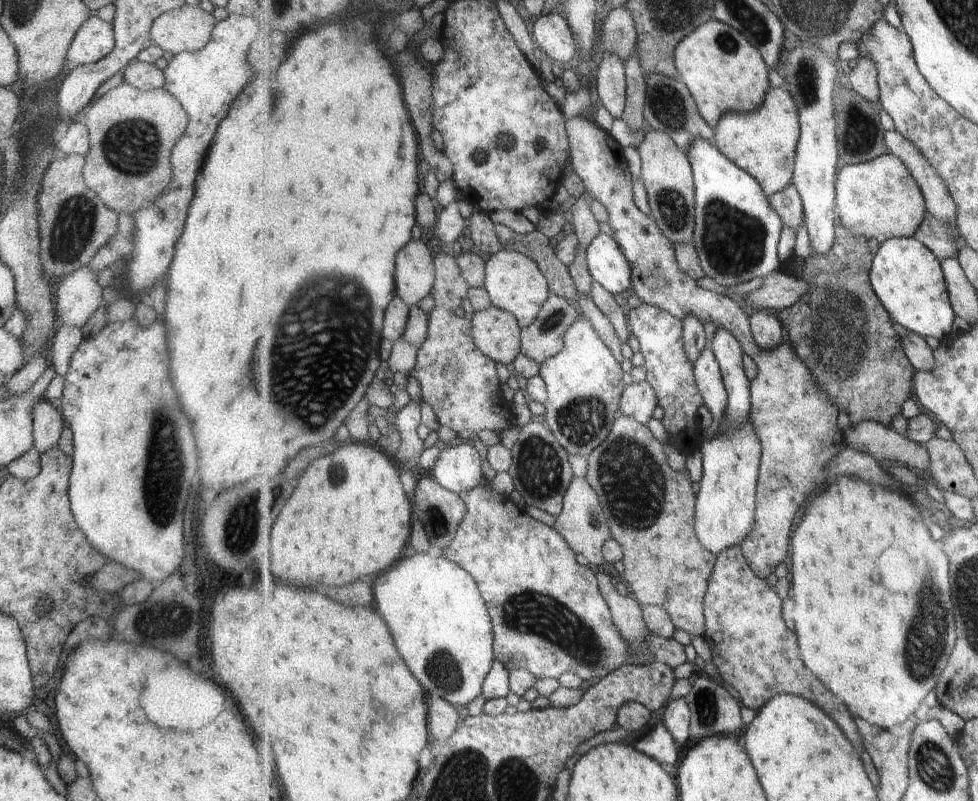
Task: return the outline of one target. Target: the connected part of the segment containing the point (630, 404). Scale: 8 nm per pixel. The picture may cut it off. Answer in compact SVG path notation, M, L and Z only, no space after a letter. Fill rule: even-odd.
M649 381L632 383L627 385L622 394L620 414L635 417L635 420L646 425L653 418L653 412L659 404L657 393Z

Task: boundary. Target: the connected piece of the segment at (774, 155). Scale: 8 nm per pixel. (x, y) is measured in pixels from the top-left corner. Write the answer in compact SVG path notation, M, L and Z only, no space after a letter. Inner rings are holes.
M772 86L760 109L752 113L727 113L715 131L719 150L739 168L754 176L769 198L793 182L802 124L798 104L787 89Z

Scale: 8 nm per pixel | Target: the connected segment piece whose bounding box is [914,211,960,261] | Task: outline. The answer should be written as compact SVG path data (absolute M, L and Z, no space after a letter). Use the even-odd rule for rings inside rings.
M927 211L919 230L914 234L931 252L935 253L940 261L945 259L957 259L960 248L956 245L958 232L955 227L950 227L932 212Z

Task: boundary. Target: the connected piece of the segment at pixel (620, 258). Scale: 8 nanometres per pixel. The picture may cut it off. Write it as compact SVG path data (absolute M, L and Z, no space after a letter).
M599 234L590 242L587 254L592 277L612 295L634 290L630 262L613 236Z

